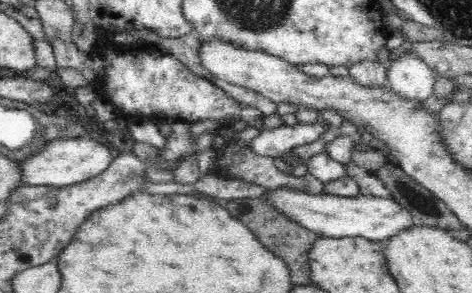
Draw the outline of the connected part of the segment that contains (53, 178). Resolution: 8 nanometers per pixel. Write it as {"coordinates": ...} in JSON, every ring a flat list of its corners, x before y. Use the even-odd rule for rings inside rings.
{"coordinates":[[90,137,54,138,38,149,38,153,35,152,28,159,19,161,21,180,28,185,53,186,54,188,81,184,104,172,113,159,105,144,100,145,98,141,92,141]]}

